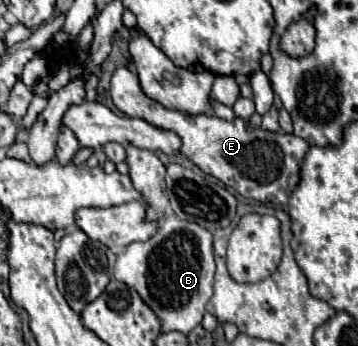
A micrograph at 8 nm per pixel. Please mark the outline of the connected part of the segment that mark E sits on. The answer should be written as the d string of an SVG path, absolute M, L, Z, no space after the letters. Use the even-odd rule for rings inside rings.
M118 67L114 71L110 97L124 115L148 119L148 123L156 123L160 129L176 131L182 139L182 155L196 163L204 173L238 191L242 197L250 197L260 203L284 205L286 193L290 197L300 181L300 165L310 145L296 135L270 133L262 129L248 131L244 119L240 117L224 121L216 115L184 115L180 111L168 111L166 107L160 107L160 103L152 103L152 99L140 91L138 75L126 67Z

